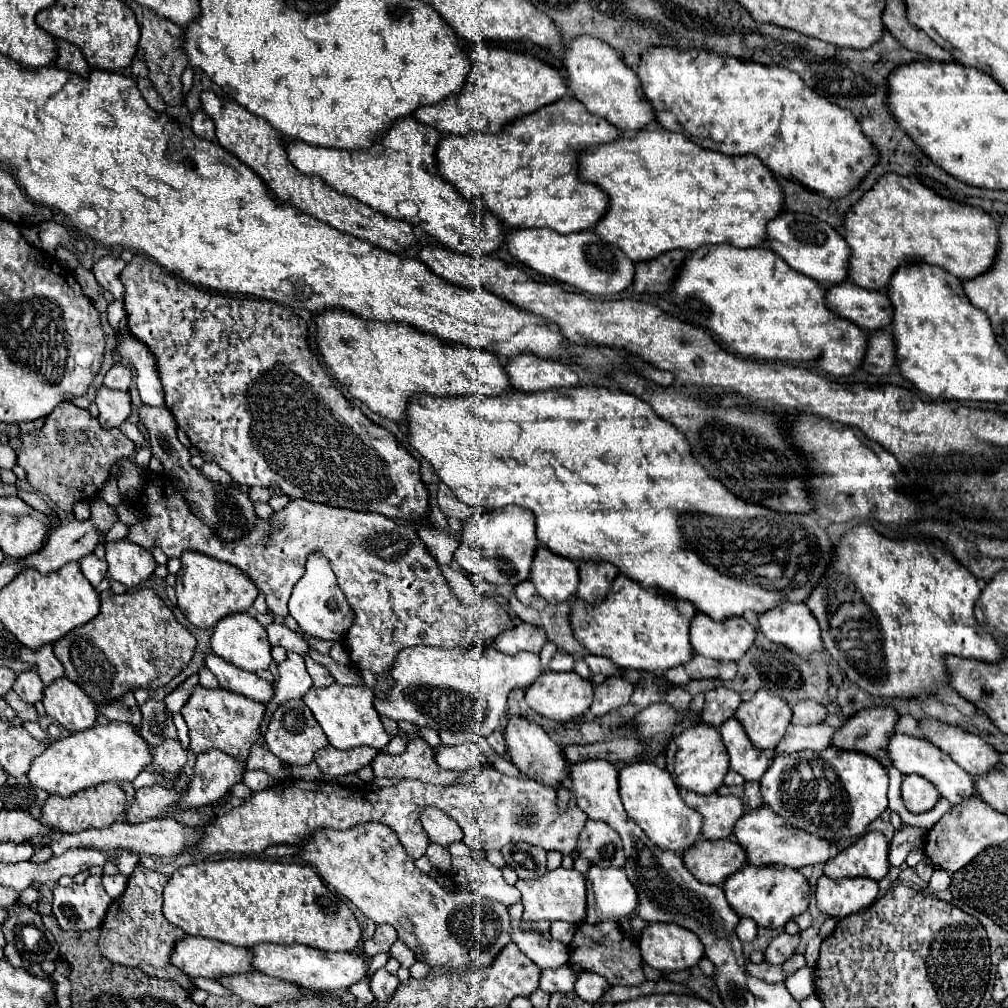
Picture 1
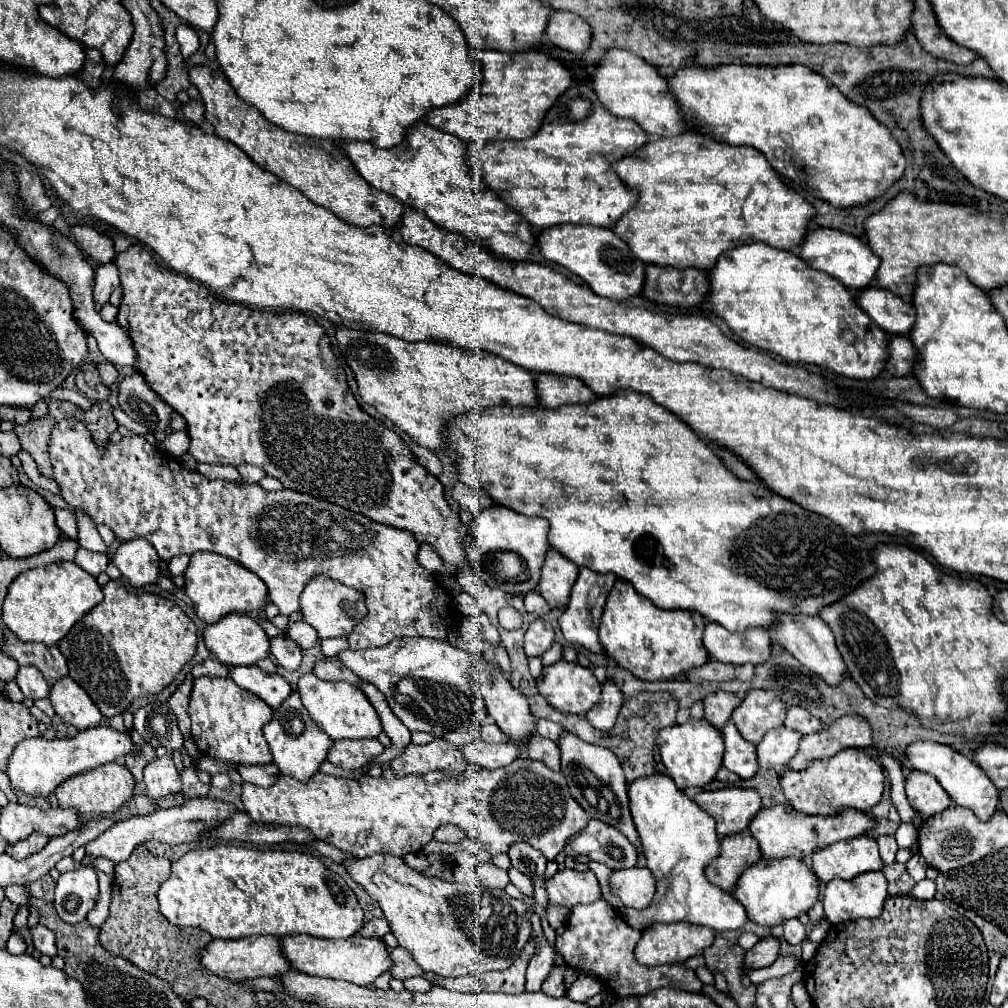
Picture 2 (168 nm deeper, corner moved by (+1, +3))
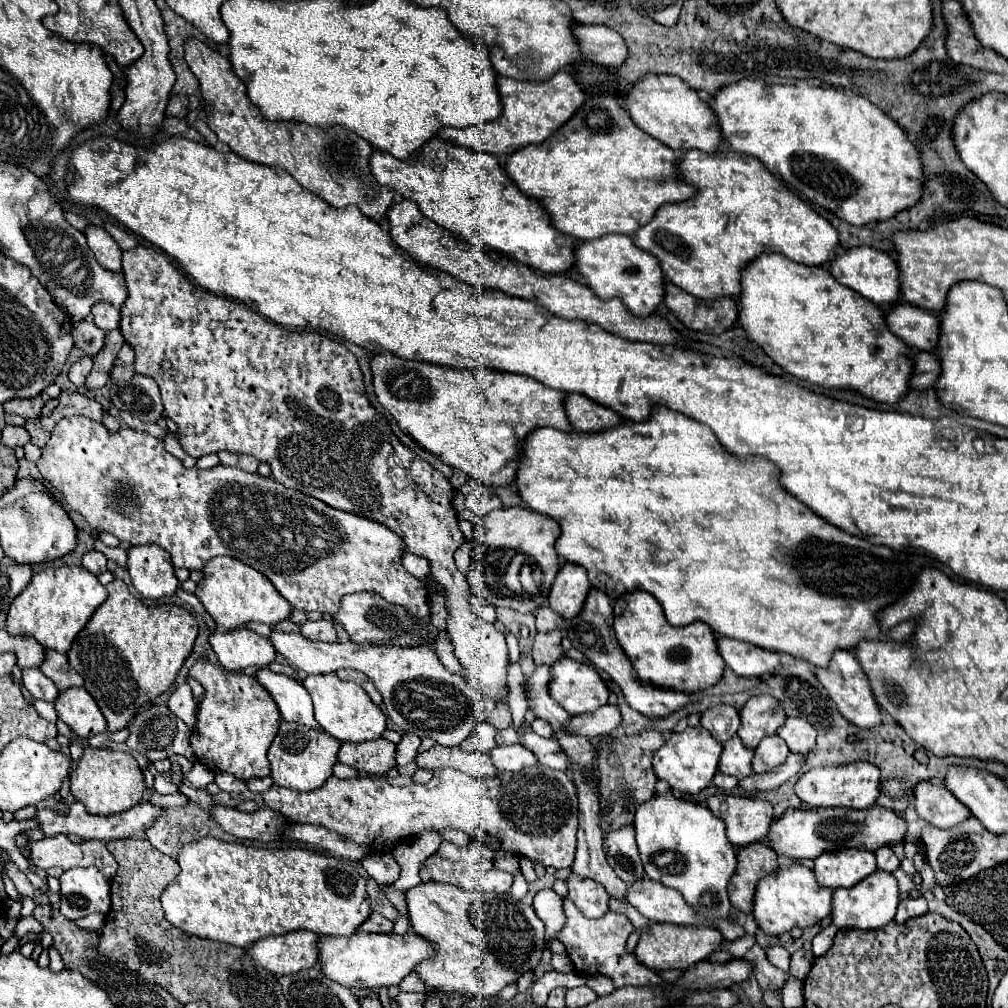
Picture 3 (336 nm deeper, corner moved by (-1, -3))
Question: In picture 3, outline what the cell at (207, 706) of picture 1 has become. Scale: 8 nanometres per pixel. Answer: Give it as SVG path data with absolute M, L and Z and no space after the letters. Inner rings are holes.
M199 658L189 670L189 676L205 688L197 710L197 724L191 734L191 748L197 760L213 772L229 772L241 780L269 776L271 766L267 760L267 748L271 746L281 722L271 696L255 684L255 678L225 672L219 664L209 662L207 658Z

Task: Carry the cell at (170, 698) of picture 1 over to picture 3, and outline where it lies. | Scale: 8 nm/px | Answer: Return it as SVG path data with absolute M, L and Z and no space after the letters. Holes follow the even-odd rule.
M187 682L181 684L181 686L177 686L177 690L171 694L167 706L169 706L169 710L171 710L177 718L181 718L189 728L195 728L195 722L197 722L197 718L195 718L197 700L193 698L193 692L191 692L191 688L189 688Z

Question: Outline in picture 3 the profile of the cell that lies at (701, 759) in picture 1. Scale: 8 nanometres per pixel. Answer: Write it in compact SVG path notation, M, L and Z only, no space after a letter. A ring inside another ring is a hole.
M687 726L683 732L675 732L655 754L653 754L653 770L659 780L665 780L673 790L681 794L699 794L707 788L717 772L719 756L723 746L701 726Z

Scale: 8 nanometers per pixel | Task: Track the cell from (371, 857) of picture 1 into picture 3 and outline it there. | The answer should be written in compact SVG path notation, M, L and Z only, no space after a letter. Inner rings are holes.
M427 882L409 888L405 892L405 902L413 932L431 942L435 948L435 954L423 960L415 968L415 972L429 988L487 998L503 990L509 982L517 980L523 972L533 970L541 960L545 926L537 918L533 906L517 902L509 894L477 894L477 892L465 892L451 884Z

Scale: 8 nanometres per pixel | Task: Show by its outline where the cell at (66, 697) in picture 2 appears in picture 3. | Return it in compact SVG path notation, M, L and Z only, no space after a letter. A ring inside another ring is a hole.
M67 688L59 692L55 710L59 718L81 738L91 738L107 730L99 706L91 700L85 688Z

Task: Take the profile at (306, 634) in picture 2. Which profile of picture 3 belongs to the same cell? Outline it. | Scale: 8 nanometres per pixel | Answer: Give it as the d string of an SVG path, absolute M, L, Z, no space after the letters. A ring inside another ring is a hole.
M307 620L305 624L301 624L299 632L309 640L319 640L319 642L337 640L337 632L335 632L335 626L331 620Z

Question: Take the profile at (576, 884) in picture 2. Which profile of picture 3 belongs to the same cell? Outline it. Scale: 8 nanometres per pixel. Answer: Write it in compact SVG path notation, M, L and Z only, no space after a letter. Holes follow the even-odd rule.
M571 874L567 878L567 888L567 900L571 900L587 918L599 918L607 912L609 894L603 884L591 878Z

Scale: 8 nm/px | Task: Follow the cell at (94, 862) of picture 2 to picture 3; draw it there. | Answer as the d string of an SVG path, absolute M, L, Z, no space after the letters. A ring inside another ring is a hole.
M57 834L51 838L29 842L27 848L29 862L41 870L47 870L51 866L59 866L63 870L77 866L97 866L107 880L111 880L117 872L115 858L103 842L85 840L83 844L73 844L65 834Z

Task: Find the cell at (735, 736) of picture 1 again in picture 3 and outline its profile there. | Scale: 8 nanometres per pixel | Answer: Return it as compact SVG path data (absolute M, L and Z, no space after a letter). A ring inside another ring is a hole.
M733 736L723 744L723 754L719 760L719 772L735 776L735 778L747 778L753 774L751 760L753 760L753 750L745 748L739 736Z

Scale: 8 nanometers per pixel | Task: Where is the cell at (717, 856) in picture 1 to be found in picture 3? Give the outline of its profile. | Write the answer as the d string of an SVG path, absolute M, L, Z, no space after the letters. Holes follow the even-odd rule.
M763 842L737 848L737 870L729 880L729 900L733 908L749 914L757 882L777 868L777 854Z

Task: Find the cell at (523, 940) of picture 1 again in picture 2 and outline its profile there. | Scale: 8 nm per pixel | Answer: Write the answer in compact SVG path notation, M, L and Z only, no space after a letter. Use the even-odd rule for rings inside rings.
M535 922L533 926L533 940L537 944L537 950L529 962L529 968L527 968L527 992L539 992L541 990L541 984L543 980L549 976L551 968L553 968L553 948L547 944L543 932L541 932L541 926L539 922Z

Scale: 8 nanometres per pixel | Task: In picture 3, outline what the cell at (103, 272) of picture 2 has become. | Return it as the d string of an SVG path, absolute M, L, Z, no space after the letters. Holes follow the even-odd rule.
M97 302L91 310L93 314L93 322L103 328L105 332L113 330L113 328L119 328L119 310L117 308L111 308L109 302Z

